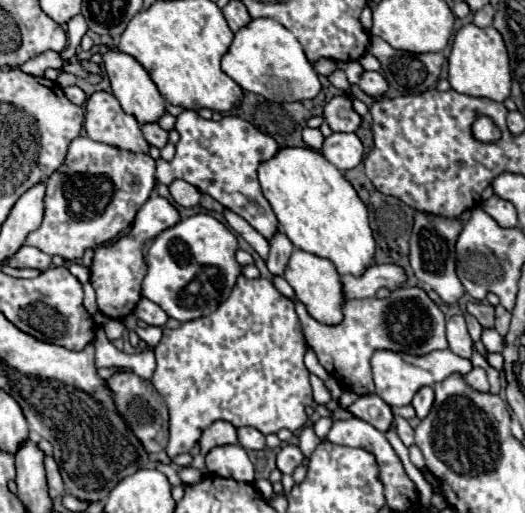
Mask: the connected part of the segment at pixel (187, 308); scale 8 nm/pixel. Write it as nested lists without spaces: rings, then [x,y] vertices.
[[[195,214],[185,220],[179,220],[175,226],[163,230],[151,244],[147,254],[147,276],[143,280],[143,296],[161,306],[171,318],[179,322],[195,320],[207,316],[219,308],[221,302],[227,300],[231,294],[237,276],[241,274],[241,266],[235,260],[235,252],[239,250],[235,234],[211,214]]]

